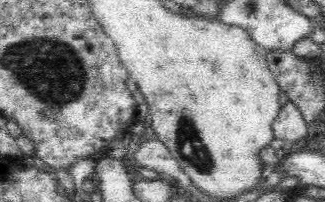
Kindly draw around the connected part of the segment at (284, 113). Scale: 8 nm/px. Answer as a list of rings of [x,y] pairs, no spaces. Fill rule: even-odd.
[[[293,102],[280,108],[276,121],[272,124],[274,137],[288,143],[295,143],[308,133],[308,124]]]

